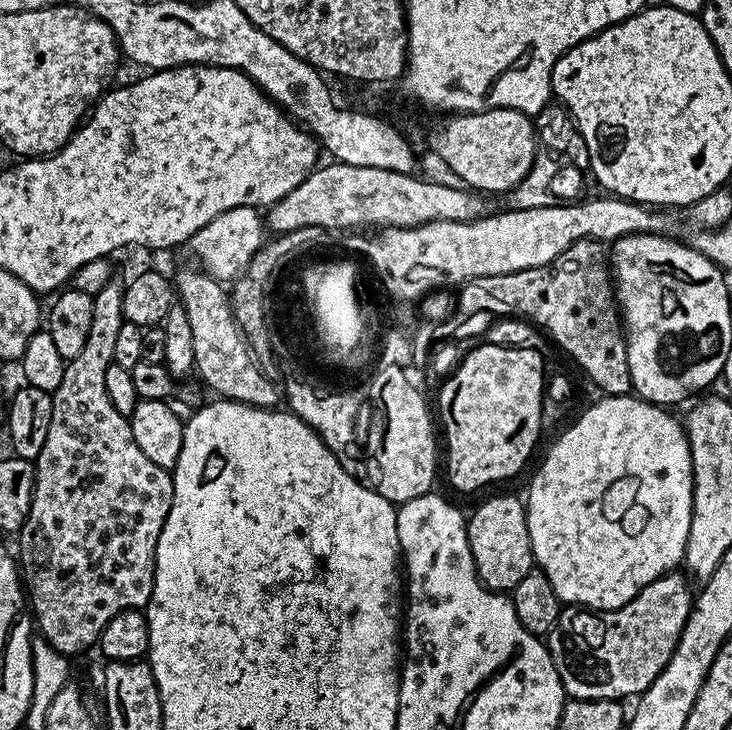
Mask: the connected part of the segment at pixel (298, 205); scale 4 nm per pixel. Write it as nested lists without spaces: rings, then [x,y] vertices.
[[[328,162],[328,165],[317,167],[315,170],[308,173],[305,180],[298,186],[294,186],[294,190],[290,190],[290,194],[286,194],[281,200],[275,200],[266,212],[267,229],[274,234],[285,233],[290,231],[300,230],[303,227],[322,227],[327,230],[335,230],[334,228],[354,228],[362,224],[376,224],[372,226],[387,226],[390,228],[413,228],[419,224],[426,222],[434,222],[435,220],[449,220],[450,222],[466,222],[467,220],[483,220],[489,215],[490,208],[481,193],[467,187],[455,186],[451,188],[448,184],[435,184],[432,180],[419,180],[419,175],[416,174],[398,174],[394,170],[374,170],[374,166],[350,166],[349,164],[337,164]]]

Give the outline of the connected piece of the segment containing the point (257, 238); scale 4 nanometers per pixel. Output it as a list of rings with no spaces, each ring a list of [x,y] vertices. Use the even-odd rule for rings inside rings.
[[[235,207],[216,215],[202,230],[191,236],[186,246],[200,260],[199,265],[208,276],[220,283],[230,284],[245,273],[251,258],[259,251],[265,240],[266,226],[259,209]]]

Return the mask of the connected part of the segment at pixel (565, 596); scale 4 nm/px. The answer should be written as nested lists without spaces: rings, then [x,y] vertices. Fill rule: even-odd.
[[[635,394],[626,396],[605,395],[604,400],[592,404],[556,441],[552,449],[544,456],[540,469],[532,476],[528,484],[526,507],[528,509],[528,529],[530,530],[530,546],[535,567],[550,578],[550,586],[554,586],[554,594],[568,606],[583,606],[588,610],[611,610],[620,608],[630,602],[650,582],[659,576],[679,569],[684,559],[686,538],[690,534],[690,518],[692,517],[692,459],[688,434],[683,423],[671,416],[667,407],[651,404],[649,400],[641,400]]]

